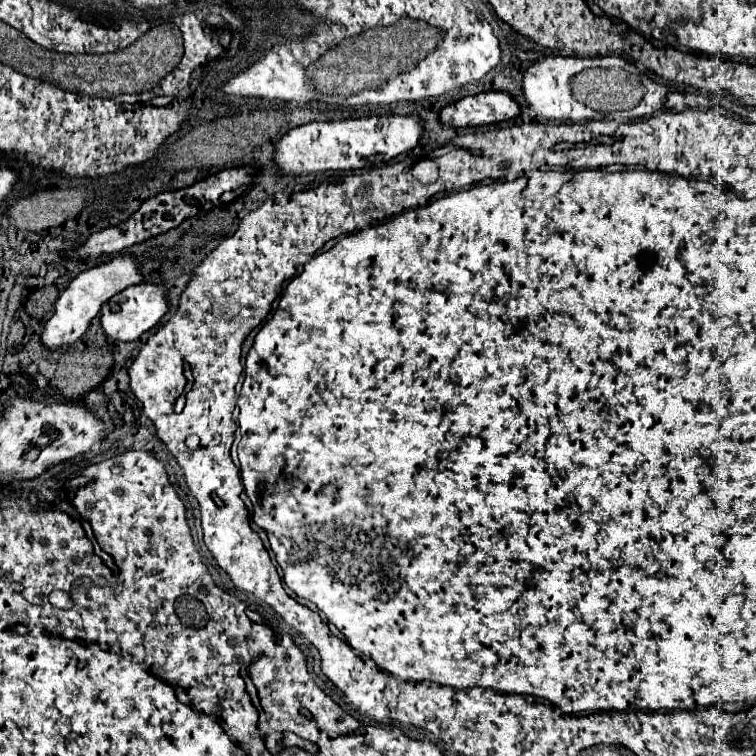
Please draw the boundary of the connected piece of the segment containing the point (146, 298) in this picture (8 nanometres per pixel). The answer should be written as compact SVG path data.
M138 284L128 286L124 292L112 296L108 304L102 308L102 328L108 338L132 342L138 340L144 332L152 330L160 324L164 314L168 312L168 288L164 284Z

